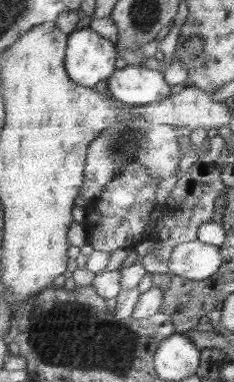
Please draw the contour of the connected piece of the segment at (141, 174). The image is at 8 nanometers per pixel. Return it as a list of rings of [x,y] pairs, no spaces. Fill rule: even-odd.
[[[131,163],[124,166],[120,175],[107,184],[104,194],[97,199],[97,226],[89,228],[89,244],[93,244],[95,250],[113,252],[121,244],[123,248],[132,250],[141,242],[148,229],[149,221],[153,210],[159,208],[157,204],[157,190],[159,190],[159,179],[154,179],[148,168],[141,163]],[[109,242],[115,244],[115,248],[109,248]]]

